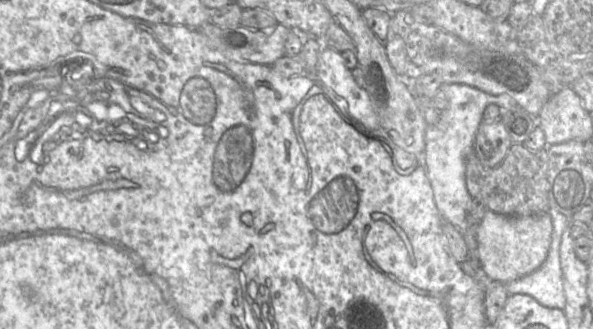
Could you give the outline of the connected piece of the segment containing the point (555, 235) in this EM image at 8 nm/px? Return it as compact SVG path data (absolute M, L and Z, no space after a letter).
M549 209L553 223L552 242L544 263L535 271L505 284L509 294L527 294L541 305L563 310L566 297L563 288L563 277L560 263L560 243L562 234L571 224L569 216Z

